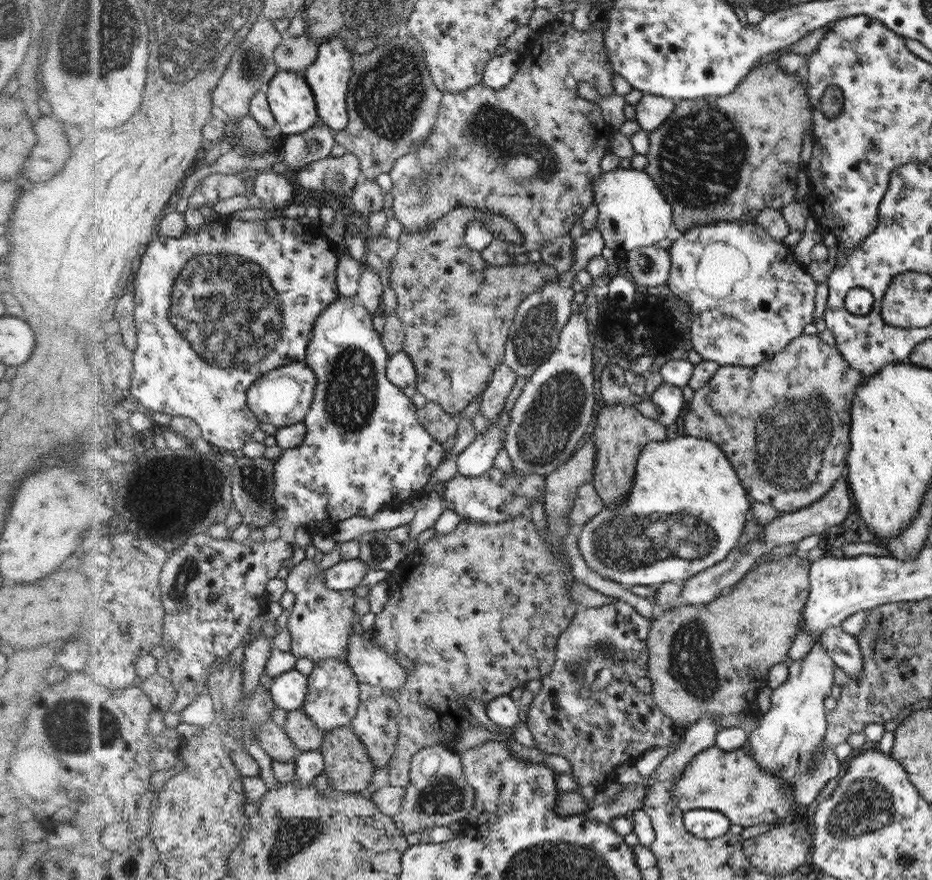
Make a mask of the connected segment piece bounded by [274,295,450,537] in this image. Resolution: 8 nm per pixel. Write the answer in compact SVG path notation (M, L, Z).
M340 295L336 304L332 304L332 306L320 316L314 334L313 343L310 344L306 363L312 367L318 375L319 385L317 388L317 396L313 408L305 421L309 429L307 440L304 441L304 444L299 446L299 448L285 449L281 458L276 460L277 467L274 488L277 502L277 523L279 523L279 520L288 520L296 528L305 525L314 532L322 531L334 537L334 534L336 534L338 530L338 523L341 520L346 520L351 516L372 516L382 509L396 506L396 502L404 502L404 500L412 498L412 494L418 492L418 490L422 490L432 476L436 474L437 468L441 466L442 461L445 461L450 450L444 450L442 443L438 442L433 434L430 434L430 432L426 430L425 426L422 426L421 420L416 418L416 406L410 402L411 398L408 398L406 394L402 394L400 387L389 380L389 354L386 353L386 348L382 345L380 332L373 328L373 314L362 306L360 300L356 297L344 298L344 296Z

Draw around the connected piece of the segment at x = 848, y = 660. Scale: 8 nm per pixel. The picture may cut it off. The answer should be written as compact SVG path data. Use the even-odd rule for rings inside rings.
M831 626L816 638L847 675L863 674L863 654L857 637L846 634L839 626Z

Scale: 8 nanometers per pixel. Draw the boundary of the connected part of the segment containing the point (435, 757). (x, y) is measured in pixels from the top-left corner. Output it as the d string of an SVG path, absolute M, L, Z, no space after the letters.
M434 745L418 751L413 756L409 770L409 784L404 788L404 801L399 813L394 815L394 824L406 836L424 828L450 827L455 822L463 823L474 806L474 788L466 782L460 760L459 747L446 748Z

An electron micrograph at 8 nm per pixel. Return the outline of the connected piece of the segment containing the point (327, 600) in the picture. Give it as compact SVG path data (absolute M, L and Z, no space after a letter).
M312 559L296 562L296 567L285 574L289 590L295 594L295 604L288 620L292 634L292 651L298 658L309 658L315 664L337 658L347 660L349 636L353 630L355 590L339 591L327 584L327 571Z

